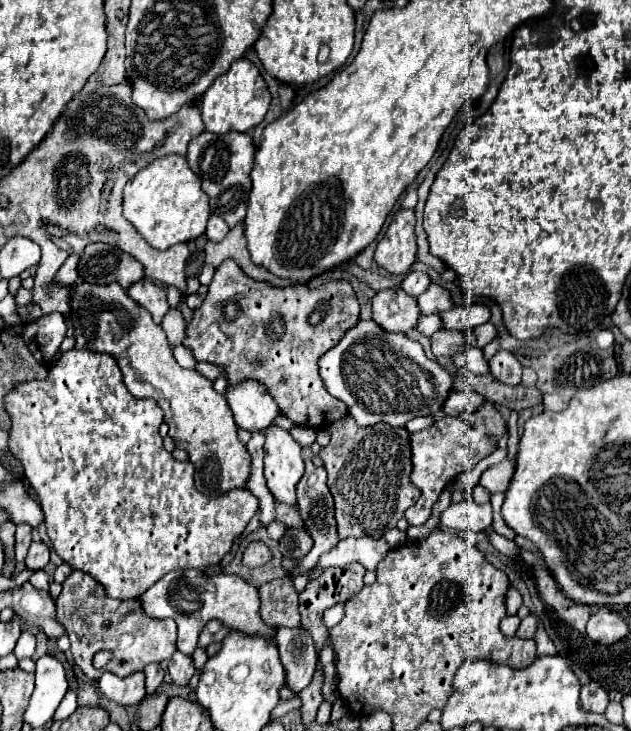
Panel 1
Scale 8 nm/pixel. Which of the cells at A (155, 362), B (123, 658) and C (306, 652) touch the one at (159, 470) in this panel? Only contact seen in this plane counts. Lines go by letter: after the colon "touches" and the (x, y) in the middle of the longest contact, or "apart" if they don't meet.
A: touches (122, 378)
B: touches (102, 586)
C: apart

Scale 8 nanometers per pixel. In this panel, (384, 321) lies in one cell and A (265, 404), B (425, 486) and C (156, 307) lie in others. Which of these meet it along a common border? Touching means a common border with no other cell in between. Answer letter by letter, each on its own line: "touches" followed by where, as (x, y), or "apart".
A: apart
B: apart
C: apart

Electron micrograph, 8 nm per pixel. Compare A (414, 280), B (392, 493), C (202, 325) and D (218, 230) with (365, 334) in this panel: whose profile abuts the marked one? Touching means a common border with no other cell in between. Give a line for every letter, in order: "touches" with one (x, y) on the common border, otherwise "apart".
A: apart
B: touches (374, 424)
C: touches (320, 374)
D: apart

